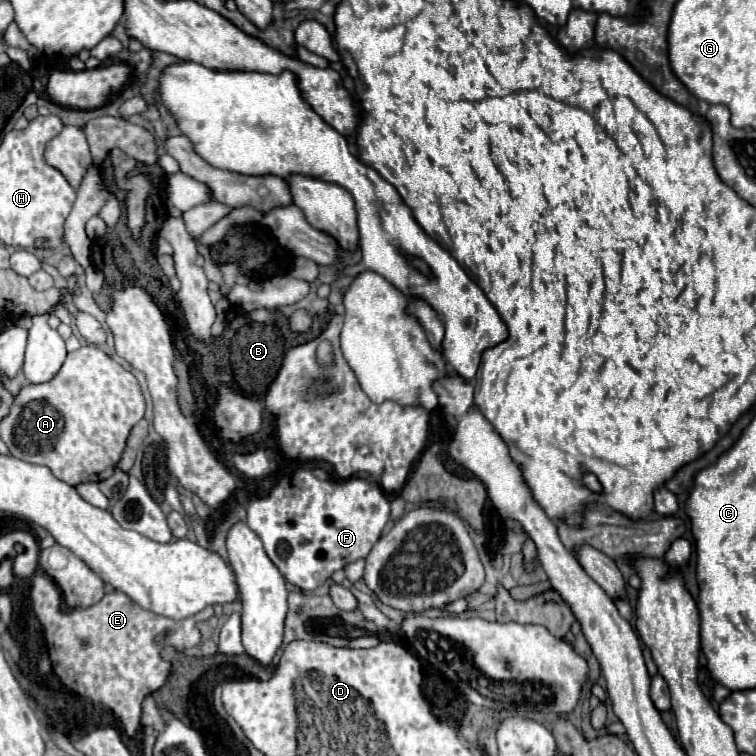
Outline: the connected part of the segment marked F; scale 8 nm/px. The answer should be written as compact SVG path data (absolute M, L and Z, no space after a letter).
M300 468L294 474L280 478L266 496L250 496L246 514L248 526L260 536L268 558L280 574L300 590L314 590L330 580L336 570L368 556L390 520L390 500L380 486L374 486L368 480L318 480L310 470Z

